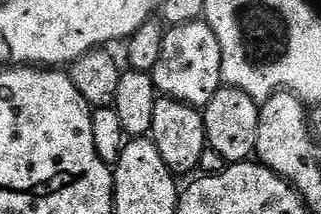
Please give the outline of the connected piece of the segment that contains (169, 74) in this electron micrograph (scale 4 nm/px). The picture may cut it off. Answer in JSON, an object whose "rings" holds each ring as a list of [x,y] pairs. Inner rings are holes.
{"rings":[[[191,22],[165,29],[162,54],[151,70],[152,82],[163,97],[203,108],[222,88],[222,52],[207,22]]]}

